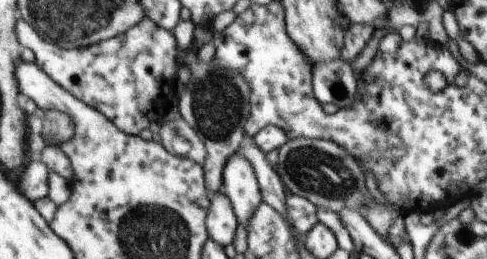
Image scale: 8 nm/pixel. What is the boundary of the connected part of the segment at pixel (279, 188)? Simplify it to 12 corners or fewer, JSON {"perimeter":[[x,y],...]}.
{"perimeter":[[253,141],[239,153],[253,163],[264,202],[285,222],[287,191],[266,152]]}

